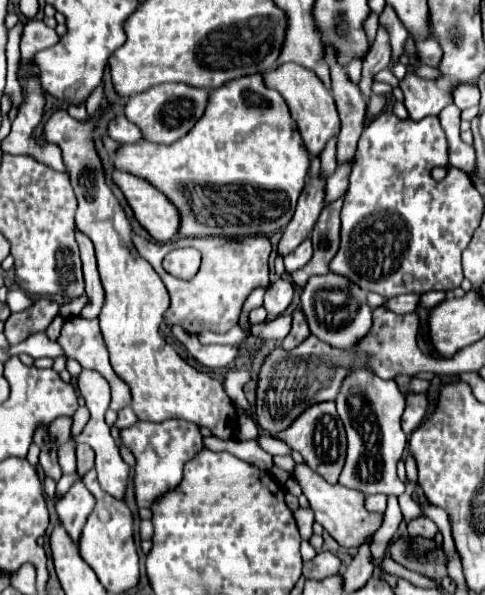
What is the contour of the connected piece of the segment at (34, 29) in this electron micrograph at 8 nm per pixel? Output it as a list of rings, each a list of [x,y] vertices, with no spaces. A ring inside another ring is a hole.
[[[29,19],[23,31],[23,39],[21,39],[21,59],[27,65],[31,61],[31,57],[35,55],[35,51],[41,49],[49,49],[51,45],[55,45],[59,41],[59,35],[55,33],[55,29],[49,29],[43,21],[37,19]]]

